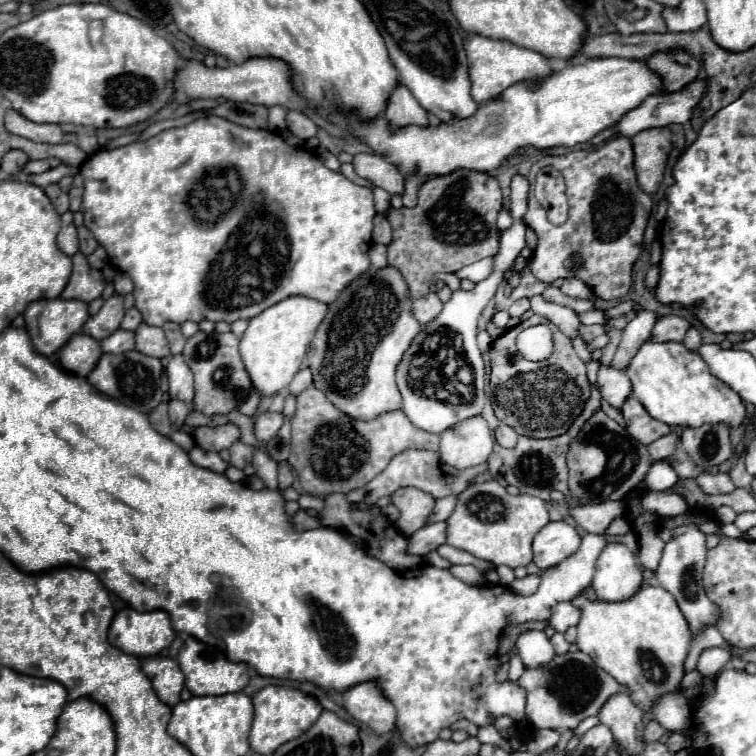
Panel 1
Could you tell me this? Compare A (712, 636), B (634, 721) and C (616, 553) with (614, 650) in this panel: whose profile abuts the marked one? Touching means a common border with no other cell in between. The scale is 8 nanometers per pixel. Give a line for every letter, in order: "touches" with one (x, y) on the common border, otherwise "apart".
A: touches (687, 654)
B: touches (633, 702)
C: touches (623, 600)

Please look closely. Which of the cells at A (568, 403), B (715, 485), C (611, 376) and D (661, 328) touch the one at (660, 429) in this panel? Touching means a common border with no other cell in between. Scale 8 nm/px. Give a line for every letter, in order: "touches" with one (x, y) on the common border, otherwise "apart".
A: apart
B: apart
C: touches (625, 402)
D: apart

